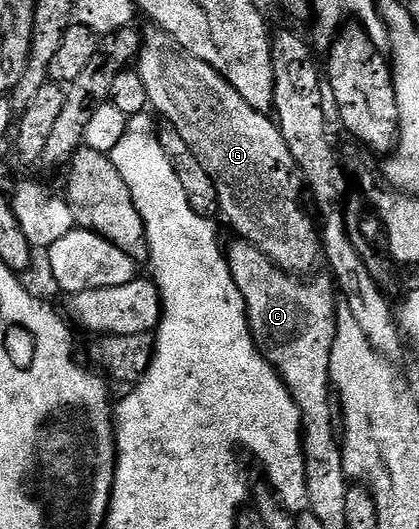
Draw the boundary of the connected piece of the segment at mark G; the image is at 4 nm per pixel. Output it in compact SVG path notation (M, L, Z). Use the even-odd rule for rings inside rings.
M150 28L142 34L142 44L138 51L136 59L136 69L140 80L144 80L144 92L148 92L148 103L154 106L153 113L155 115L163 114L167 118L169 125L176 132L180 132L180 136L184 140L184 144L188 144L188 148L192 148L192 152L196 156L196 160L200 160L200 164L204 168L204 172L208 172L208 176L212 176L212 180L216 184L216 192L218 193L218 208L221 217L226 217L230 221L230 226L235 230L237 237L244 242L251 242L260 252L264 252L264 256L268 256L274 261L279 268L286 271L287 274L295 276L306 276L310 269L322 258L322 240L319 231L316 229L316 222L313 217L302 211L302 194L304 198L304 190L300 185L299 175L296 173L296 167L292 160L292 152L288 152L288 144L284 144L284 136L278 130L277 121L269 113L252 108L252 104L248 104L244 100L244 96L240 96L240 92L236 92L236 88L232 88L232 84L228 84L228 80L224 80L224 76L220 76L208 64L204 64L204 60L196 60L196 56L192 56L182 47L177 40L168 32L157 28Z

